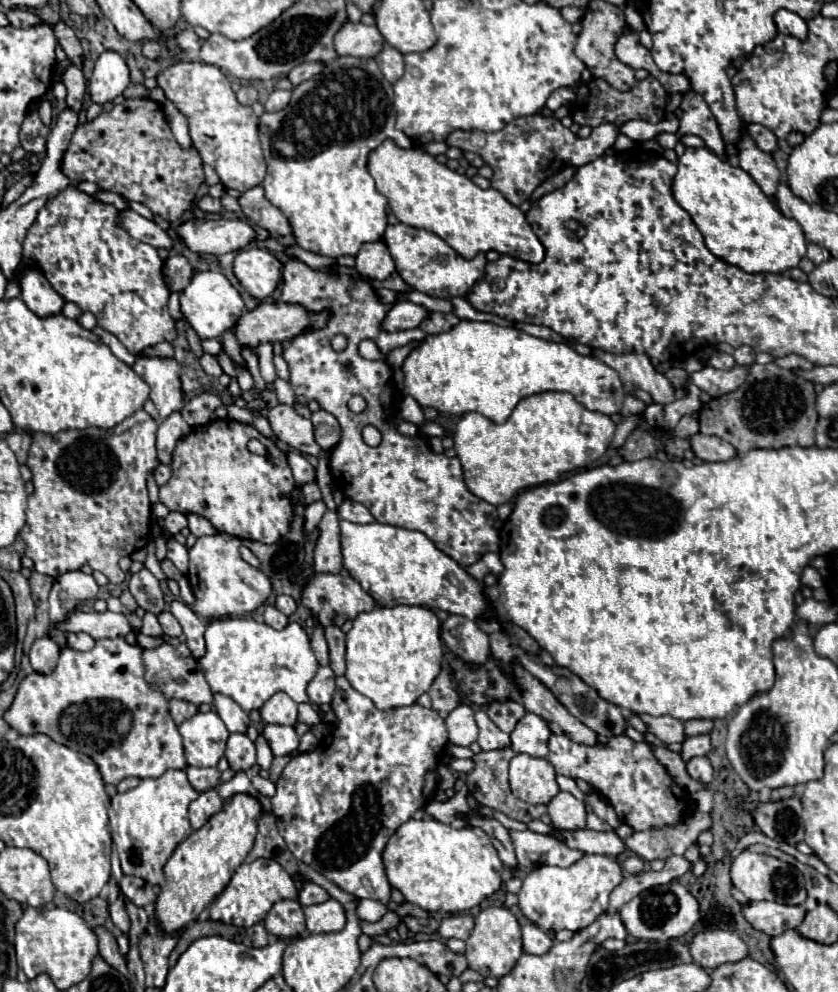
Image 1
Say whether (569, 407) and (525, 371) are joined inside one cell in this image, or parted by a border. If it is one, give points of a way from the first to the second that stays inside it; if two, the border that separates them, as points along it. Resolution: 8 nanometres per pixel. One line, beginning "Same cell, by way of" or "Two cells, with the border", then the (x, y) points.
Two cells, with the border (503, 424), (523, 398), (550, 391), (568, 392), (585, 408), (602, 412), (611, 417)

